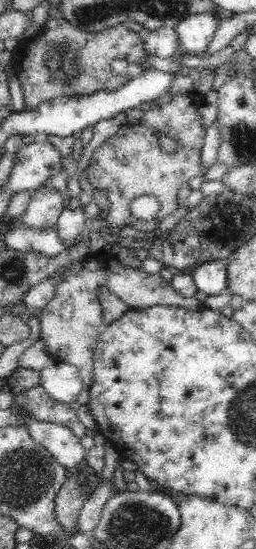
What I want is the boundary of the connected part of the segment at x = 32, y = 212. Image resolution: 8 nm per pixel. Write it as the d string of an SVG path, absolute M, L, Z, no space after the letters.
M39 187L31 193L30 203L21 220L33 229L44 229L56 224L63 209L63 197L57 189Z

